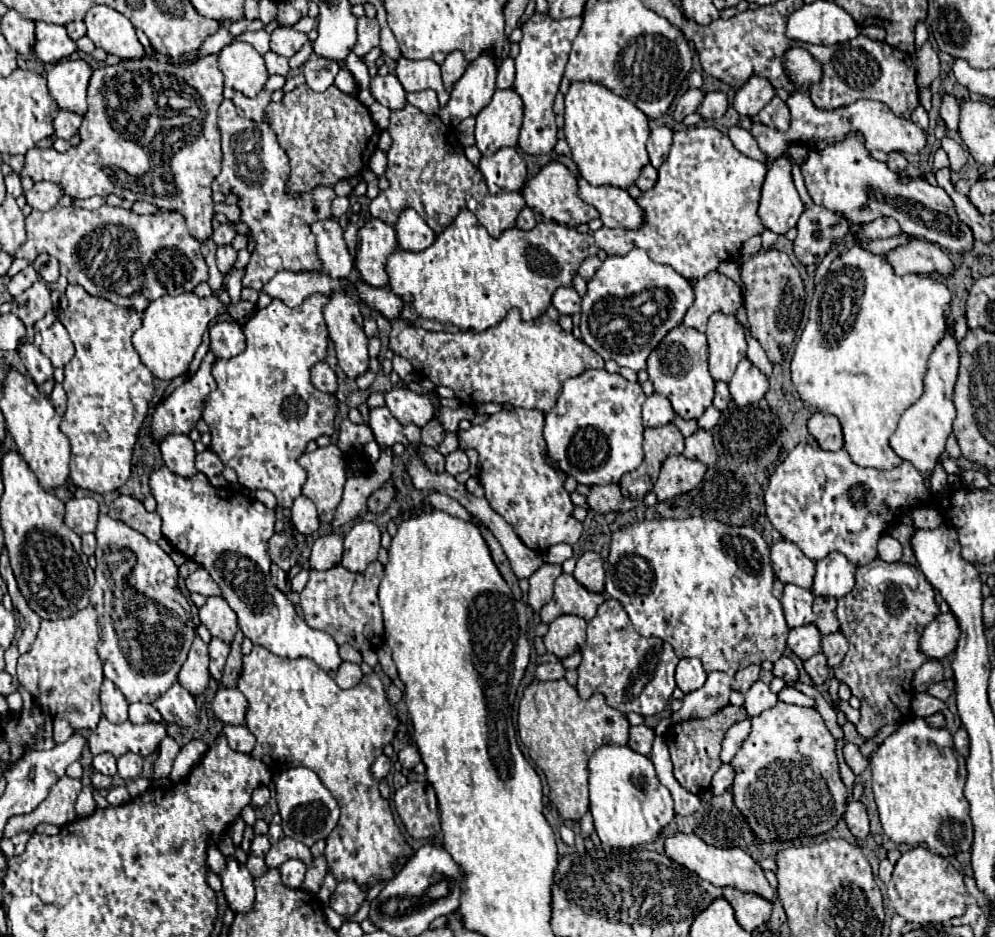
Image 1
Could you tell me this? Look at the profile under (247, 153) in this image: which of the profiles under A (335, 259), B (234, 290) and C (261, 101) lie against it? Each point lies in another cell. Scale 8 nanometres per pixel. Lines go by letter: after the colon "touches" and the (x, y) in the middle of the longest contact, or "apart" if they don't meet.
A: touches (315, 241)
B: touches (240, 278)
C: touches (243, 115)

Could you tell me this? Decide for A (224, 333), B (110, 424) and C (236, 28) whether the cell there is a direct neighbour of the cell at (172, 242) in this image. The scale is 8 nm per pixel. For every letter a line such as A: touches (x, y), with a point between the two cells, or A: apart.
A: apart
B: touches (105, 298)
C: apart

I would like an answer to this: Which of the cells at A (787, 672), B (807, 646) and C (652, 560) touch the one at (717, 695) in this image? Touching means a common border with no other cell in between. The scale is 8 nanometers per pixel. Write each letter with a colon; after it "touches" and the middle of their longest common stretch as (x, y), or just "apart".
A: apart
B: apart
C: touches (720, 671)

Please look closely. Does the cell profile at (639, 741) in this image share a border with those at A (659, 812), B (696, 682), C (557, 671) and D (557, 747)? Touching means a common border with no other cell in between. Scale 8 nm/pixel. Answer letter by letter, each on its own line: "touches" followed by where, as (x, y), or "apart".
A: touches (637, 752)
B: apart
C: apart
D: touches (628, 735)

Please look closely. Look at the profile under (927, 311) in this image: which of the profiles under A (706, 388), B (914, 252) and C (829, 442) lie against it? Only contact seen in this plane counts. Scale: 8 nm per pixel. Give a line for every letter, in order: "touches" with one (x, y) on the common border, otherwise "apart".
A: apart
B: touches (909, 273)
C: touches (839, 424)

